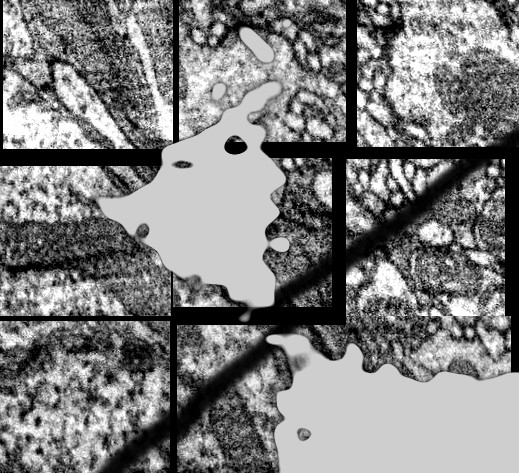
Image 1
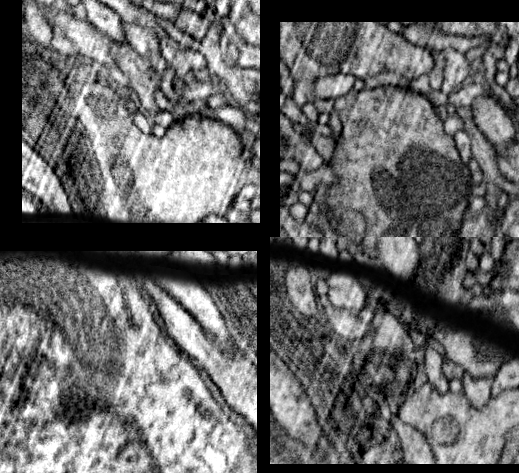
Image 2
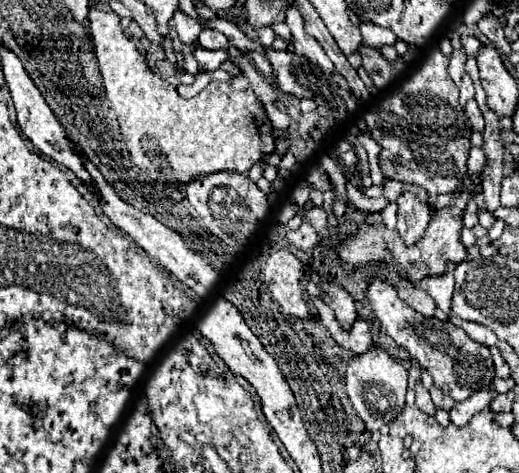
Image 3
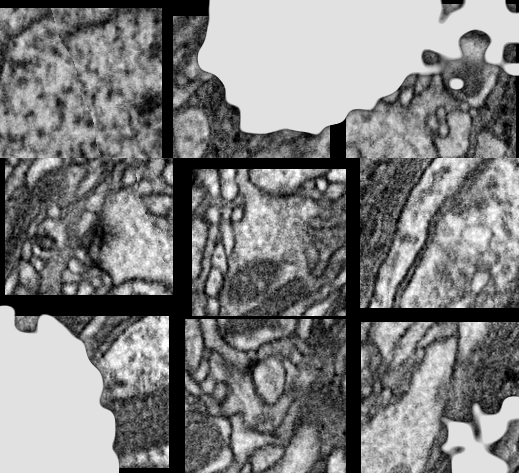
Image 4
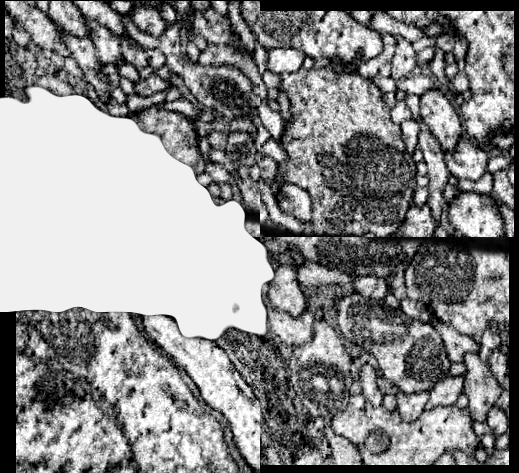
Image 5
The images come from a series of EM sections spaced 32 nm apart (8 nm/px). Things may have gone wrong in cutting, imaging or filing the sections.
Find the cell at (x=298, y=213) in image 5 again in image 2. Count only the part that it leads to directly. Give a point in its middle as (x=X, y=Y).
(x=353, y=223)

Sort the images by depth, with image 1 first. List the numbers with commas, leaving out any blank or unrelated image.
1, 2, 5, 3, 4

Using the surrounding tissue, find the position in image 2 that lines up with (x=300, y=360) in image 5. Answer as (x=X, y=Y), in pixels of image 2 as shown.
(x=364, y=354)

